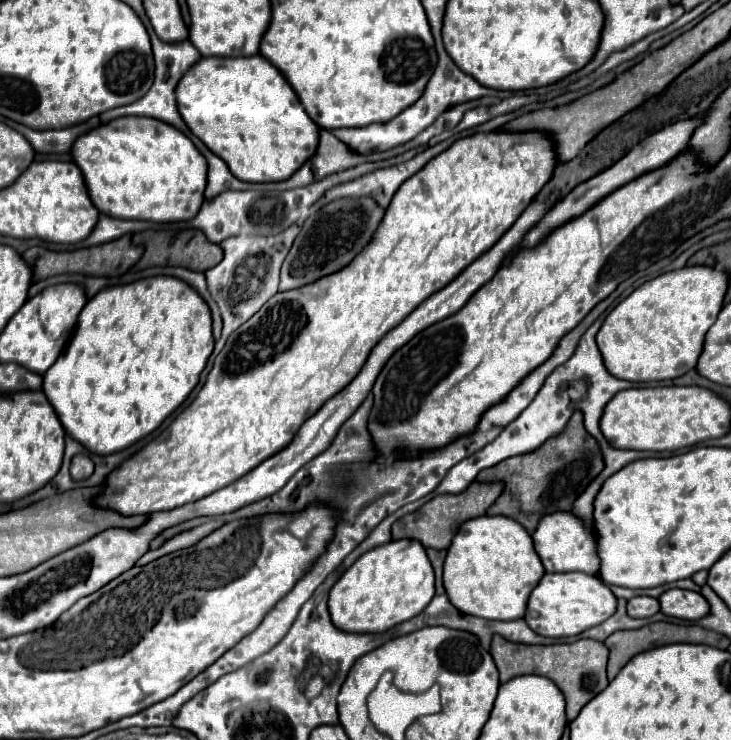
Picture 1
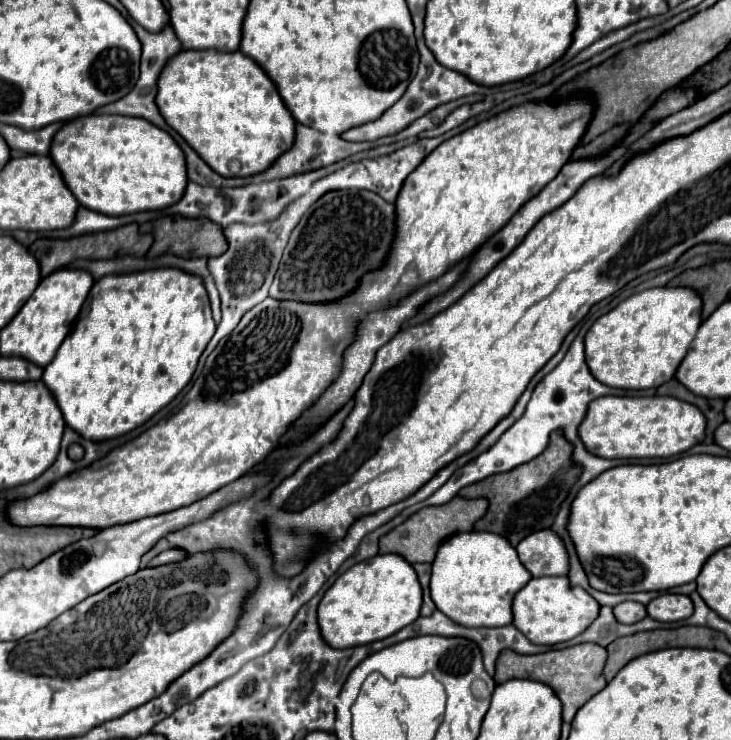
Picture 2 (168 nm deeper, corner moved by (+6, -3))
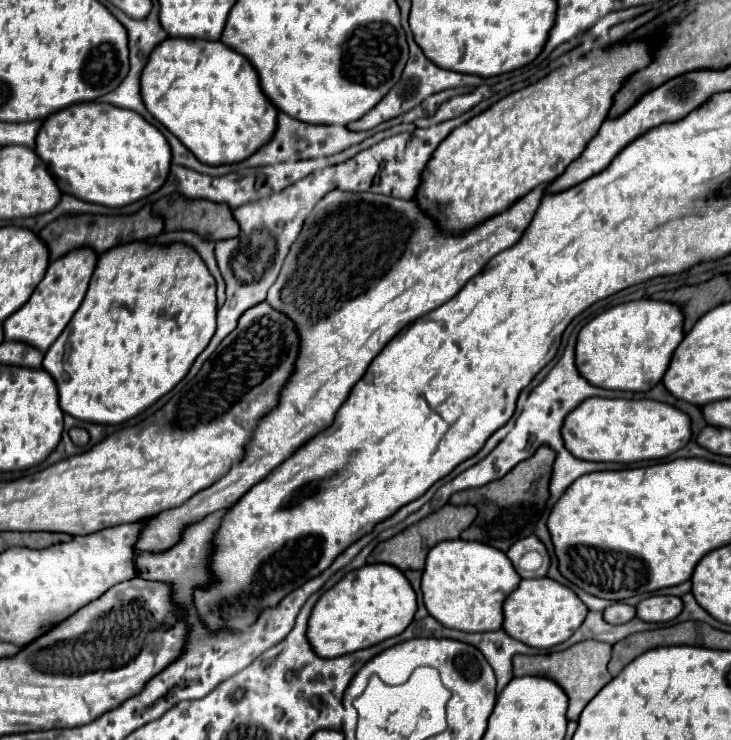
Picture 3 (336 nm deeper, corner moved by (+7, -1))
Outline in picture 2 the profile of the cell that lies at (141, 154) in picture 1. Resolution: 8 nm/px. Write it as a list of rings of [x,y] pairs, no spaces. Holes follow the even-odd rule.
[[[91,114],[67,122],[53,138],[51,158],[61,170],[65,184],[79,200],[79,204],[107,216],[125,216],[169,208],[175,204],[175,200],[181,200],[181,192],[185,192],[185,184],[189,182],[189,178],[185,176],[185,156],[181,156],[181,148],[177,146],[177,142],[155,124],[133,116]]]

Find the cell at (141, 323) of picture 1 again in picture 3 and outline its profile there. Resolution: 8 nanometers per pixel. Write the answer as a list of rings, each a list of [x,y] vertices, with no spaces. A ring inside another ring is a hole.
[[[130,242],[114,246],[98,258],[82,306],[72,316],[72,322],[68,322],[68,330],[48,348],[42,366],[56,380],[60,408],[66,414],[82,422],[120,424],[168,394],[188,374],[214,332],[216,282],[196,250],[180,242],[176,246]]]

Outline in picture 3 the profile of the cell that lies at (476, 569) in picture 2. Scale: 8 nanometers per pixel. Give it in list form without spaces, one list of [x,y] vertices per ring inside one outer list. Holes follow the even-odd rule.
[[[446,540],[436,544],[422,572],[424,606],[440,624],[462,632],[492,632],[502,628],[502,604],[516,590],[520,576],[508,556],[488,544]]]

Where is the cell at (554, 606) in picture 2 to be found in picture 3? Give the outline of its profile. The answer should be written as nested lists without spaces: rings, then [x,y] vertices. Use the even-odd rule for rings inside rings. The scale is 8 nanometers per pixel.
[[[550,578],[522,580],[518,588],[504,600],[502,630],[508,632],[508,636],[524,642],[526,646],[552,648],[556,644],[566,642],[584,622],[586,614],[588,614],[588,608],[570,588]]]

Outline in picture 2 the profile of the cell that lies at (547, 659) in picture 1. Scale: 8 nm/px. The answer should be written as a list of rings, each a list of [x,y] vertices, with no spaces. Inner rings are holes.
[[[577,644],[571,648],[549,650],[545,654],[533,654],[533,656],[515,654],[515,652],[505,650],[497,658],[495,682],[501,684],[501,682],[507,682],[511,678],[529,678],[529,680],[537,680],[537,682],[551,686],[563,704],[563,722],[571,722],[575,712],[591,696],[595,696],[599,690],[605,688],[605,684],[607,684],[607,680],[603,678],[605,658],[607,658],[607,650],[599,644]]]

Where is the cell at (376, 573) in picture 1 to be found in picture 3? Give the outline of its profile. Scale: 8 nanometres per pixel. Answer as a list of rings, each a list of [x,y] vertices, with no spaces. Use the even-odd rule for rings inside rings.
[[[372,564],[348,572],[336,586],[320,596],[310,614],[306,638],[318,656],[336,658],[402,634],[412,622],[414,612],[416,594],[406,576],[394,570],[394,566]]]

